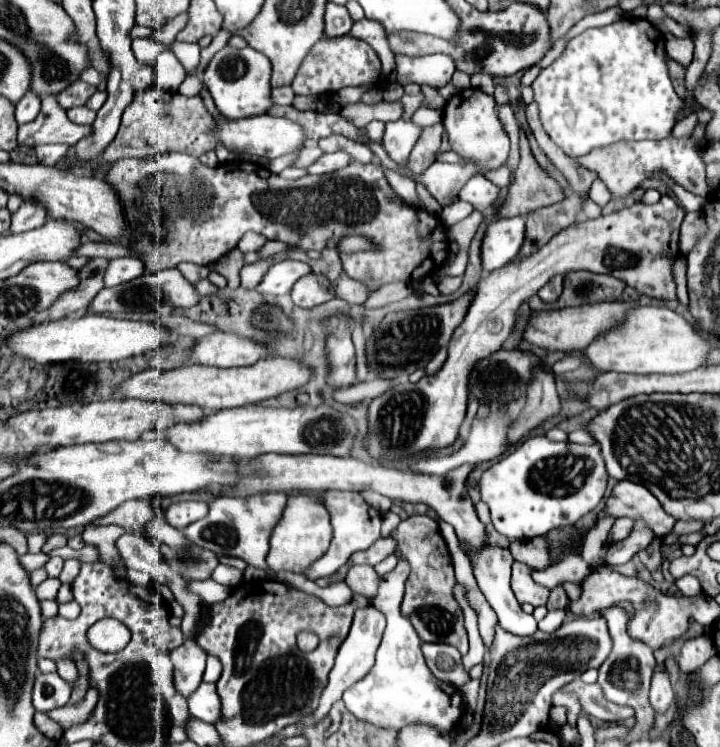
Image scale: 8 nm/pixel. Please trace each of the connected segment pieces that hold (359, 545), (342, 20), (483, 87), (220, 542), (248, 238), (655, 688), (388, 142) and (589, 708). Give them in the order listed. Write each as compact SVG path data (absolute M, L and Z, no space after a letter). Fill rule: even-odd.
M325 491L325 493L317 493L317 497L323 501L323 505L327 507L327 511L331 515L333 539L331 539L331 547L327 549L327 553L323 557L319 557L309 569L303 571L303 575L313 581L319 577L331 577L341 565L347 563L347 559L355 551L369 549L381 537L381 513L377 509L373 509L371 505L367 505L359 493L355 493L355 491Z
M327 3L327 11L325 11L325 35L327 37L345 35L351 29L351 25L353 25L353 19L349 17L343 5Z
M484 73L472 75L471 84L473 88L479 89L488 95L493 95L496 88L493 77Z
M255 493L247 497L219 495L209 503L209 513L203 519L187 525L183 533L193 545L201 549L209 549L217 555L239 557L253 567L269 571L265 563L265 557L269 553L269 535L275 523L279 521L285 503L287 503L285 493Z
M247 233L241 243L243 243L243 253L247 251L259 251L263 245L265 245L265 237L263 235L257 235L257 233Z
M661 671L661 673L653 675L649 701L651 701L651 707L655 709L657 715L663 715L663 713L665 713L665 711L667 711L667 709L677 701L667 671Z
M399 119L393 123L385 125L385 135L383 135L383 147L387 155L399 163L405 165L411 149L421 137L421 127L415 125L411 119Z
M575 679L571 685L567 685L567 689L575 691L579 695L583 713L587 713L591 717L605 719L605 721L611 721L611 723L619 723L619 721L625 721L625 719L633 717L633 709L631 707L619 707L619 705L607 701L603 697L603 691L601 691L601 687L597 683L585 685L583 681Z

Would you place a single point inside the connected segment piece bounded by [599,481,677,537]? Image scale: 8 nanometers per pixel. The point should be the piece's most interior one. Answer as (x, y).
(628, 499)

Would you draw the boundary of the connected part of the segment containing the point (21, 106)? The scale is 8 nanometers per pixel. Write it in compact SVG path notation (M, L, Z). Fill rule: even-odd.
M27 91L25 97L15 105L15 119L17 119L17 123L21 125L21 123L33 121L37 117L37 113L39 113L39 107L41 107L41 99L35 93Z

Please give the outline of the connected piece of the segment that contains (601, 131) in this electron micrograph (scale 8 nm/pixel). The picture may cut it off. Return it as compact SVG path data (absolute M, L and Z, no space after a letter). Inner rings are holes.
M627 17L627 19L621 19L621 21L611 23L607 27L583 31L581 35L577 35L575 39L571 39L567 43L565 51L547 69L543 69L539 73L539 77L533 81L531 87L533 87L535 103L539 107L539 119L541 119L541 125L545 129L545 133L569 157L587 155L595 147L605 147L605 145L611 145L611 143L621 141L621 139L665 139L665 137L671 135L671 131L673 131L673 127L677 123L677 117L679 117L679 113L683 109L683 101L677 97L677 93L673 89L673 83L671 83L671 77L669 77L669 67L667 67L667 61L665 61L665 39L663 39L663 33L659 29L655 29L647 19L639 19L639 17Z

